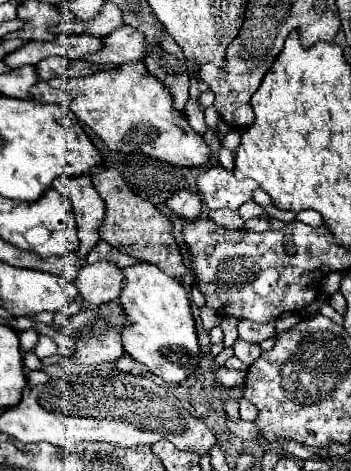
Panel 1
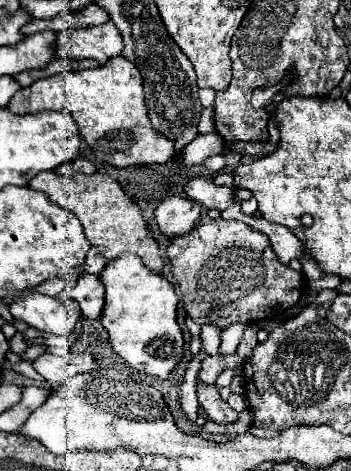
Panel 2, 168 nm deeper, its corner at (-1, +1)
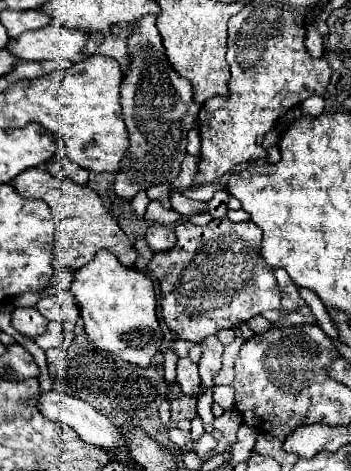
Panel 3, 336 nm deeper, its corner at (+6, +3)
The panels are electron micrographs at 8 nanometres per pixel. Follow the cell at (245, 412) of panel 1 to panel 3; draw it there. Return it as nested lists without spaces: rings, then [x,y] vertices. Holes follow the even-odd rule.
[[[215,386],[213,388],[213,400],[223,410],[231,410],[235,406],[235,390],[233,390],[233,386]]]

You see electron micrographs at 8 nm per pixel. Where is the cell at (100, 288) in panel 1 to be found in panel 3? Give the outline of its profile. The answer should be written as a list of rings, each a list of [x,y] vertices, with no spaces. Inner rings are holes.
[[[69,290],[41,298],[37,302],[37,310],[49,320],[57,320],[57,322],[65,322],[65,320],[77,322],[81,318],[77,310],[77,300],[73,298],[73,294],[69,294]]]

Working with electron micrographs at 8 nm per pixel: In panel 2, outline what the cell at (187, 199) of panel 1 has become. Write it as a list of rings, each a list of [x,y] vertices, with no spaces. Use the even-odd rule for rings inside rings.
[[[168,196],[154,210],[160,232],[170,240],[188,234],[188,230],[194,228],[200,214],[202,214],[200,204],[192,204],[192,200],[184,196]]]

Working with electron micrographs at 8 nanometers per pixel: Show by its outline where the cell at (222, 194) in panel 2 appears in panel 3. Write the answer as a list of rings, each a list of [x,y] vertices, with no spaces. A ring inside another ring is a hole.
[[[175,190],[171,194],[171,206],[173,206],[175,212],[179,212],[183,216],[191,216],[191,214],[199,214],[199,212],[205,212],[207,210],[207,202],[191,200],[183,192],[179,192],[179,190]]]

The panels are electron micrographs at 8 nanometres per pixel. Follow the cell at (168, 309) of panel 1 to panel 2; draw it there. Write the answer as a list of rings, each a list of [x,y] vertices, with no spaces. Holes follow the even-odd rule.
[[[132,252],[110,260],[100,272],[100,280],[106,290],[102,326],[108,332],[110,346],[116,348],[114,352],[136,370],[166,378],[184,354],[184,338],[176,322],[178,296],[172,284],[164,276],[144,268],[140,258]]]

